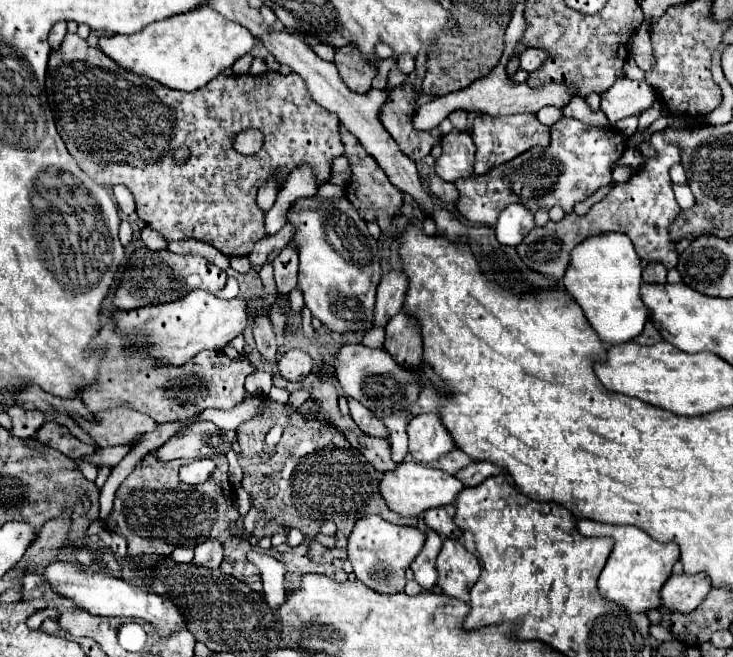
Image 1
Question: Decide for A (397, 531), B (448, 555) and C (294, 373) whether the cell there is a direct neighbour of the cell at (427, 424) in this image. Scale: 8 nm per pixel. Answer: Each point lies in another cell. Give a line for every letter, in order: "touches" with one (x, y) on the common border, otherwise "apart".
A: apart
B: apart
C: apart

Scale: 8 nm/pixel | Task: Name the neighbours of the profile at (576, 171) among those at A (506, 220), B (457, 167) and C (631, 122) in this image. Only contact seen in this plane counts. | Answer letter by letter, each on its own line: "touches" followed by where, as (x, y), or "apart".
A: touches (511, 204)
B: touches (463, 178)
C: touches (621, 133)

